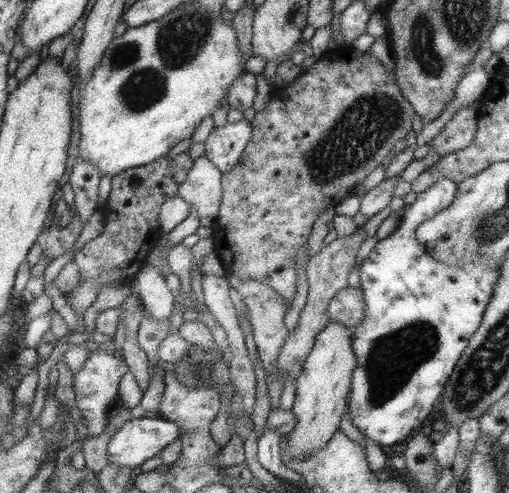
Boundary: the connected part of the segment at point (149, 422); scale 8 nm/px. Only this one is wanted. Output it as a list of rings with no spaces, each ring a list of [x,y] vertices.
[[[131,417],[109,439],[107,461],[133,468],[155,457],[179,435],[181,428],[165,418]]]

